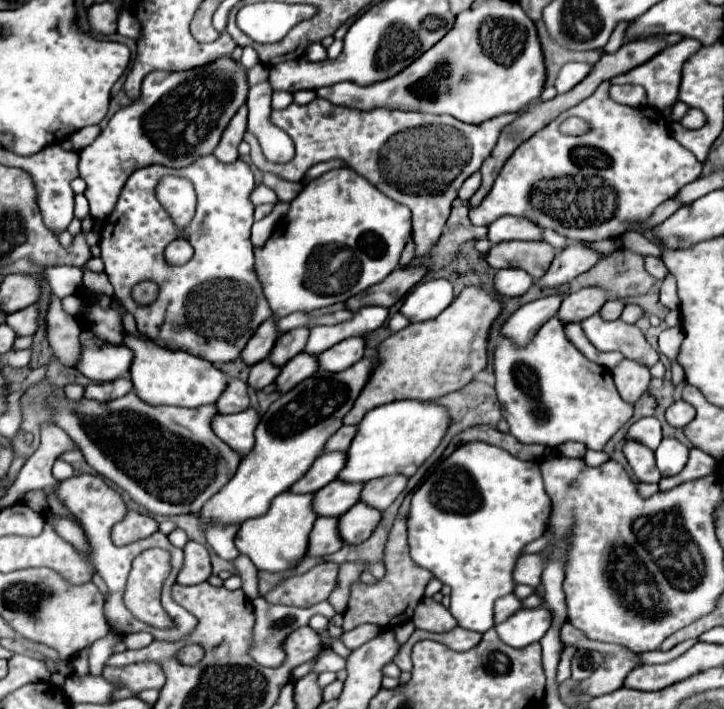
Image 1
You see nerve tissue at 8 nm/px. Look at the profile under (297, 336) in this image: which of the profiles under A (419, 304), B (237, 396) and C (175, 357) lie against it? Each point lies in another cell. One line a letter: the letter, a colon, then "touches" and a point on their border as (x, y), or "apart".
A: apart
B: apart
C: apart

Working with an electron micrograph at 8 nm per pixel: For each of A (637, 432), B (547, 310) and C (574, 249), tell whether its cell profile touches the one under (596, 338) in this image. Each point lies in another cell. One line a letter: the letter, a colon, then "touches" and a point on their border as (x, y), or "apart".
A: apart
B: apart
C: apart

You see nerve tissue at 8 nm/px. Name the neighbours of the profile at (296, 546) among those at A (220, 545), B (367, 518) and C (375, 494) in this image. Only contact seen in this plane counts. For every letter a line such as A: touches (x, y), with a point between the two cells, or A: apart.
A: touches (234, 540)
B: apart
C: apart

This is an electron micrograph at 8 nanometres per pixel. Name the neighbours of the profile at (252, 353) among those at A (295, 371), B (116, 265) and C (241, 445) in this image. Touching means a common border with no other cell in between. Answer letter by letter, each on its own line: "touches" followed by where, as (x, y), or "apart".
A: apart
B: touches (253, 334)
C: apart

